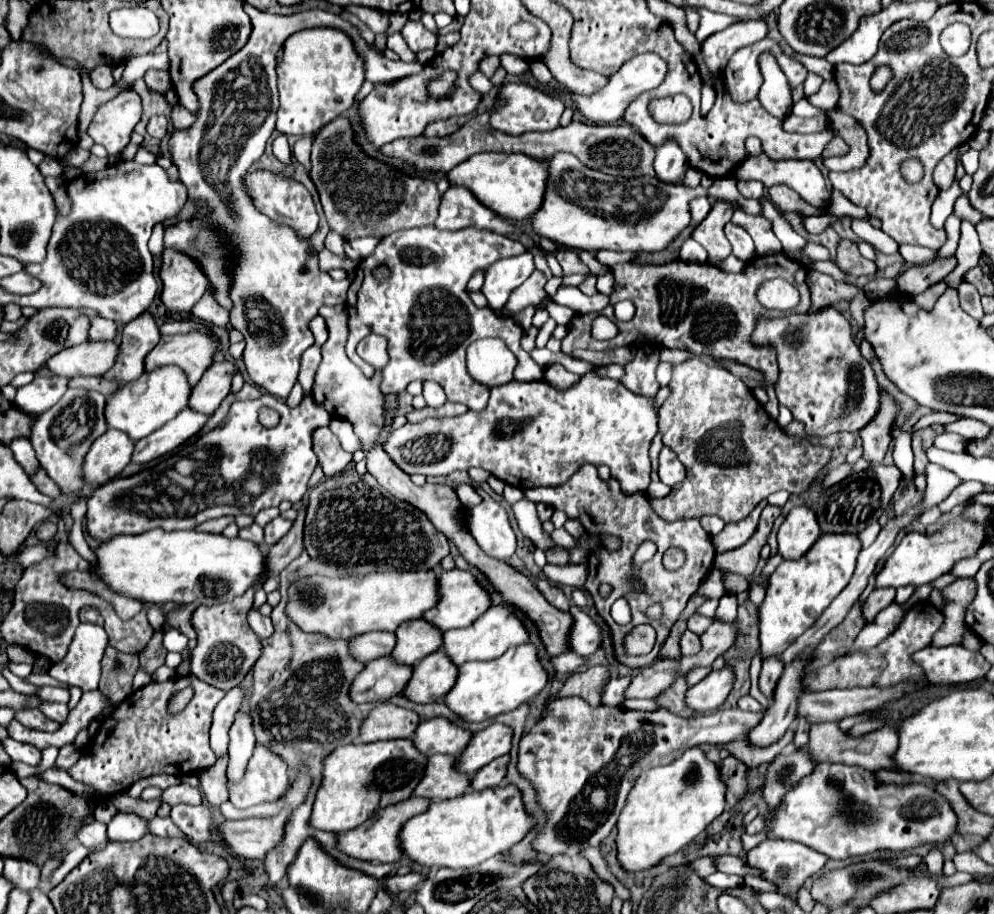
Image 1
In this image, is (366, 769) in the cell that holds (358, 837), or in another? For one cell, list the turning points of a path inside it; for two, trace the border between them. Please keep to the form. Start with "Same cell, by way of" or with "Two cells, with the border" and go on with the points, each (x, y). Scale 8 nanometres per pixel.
Two cells, with the border (338, 835), (351, 831), (353, 828), (358, 828), (367, 820), (376, 817), (379, 810), (393, 804), (398, 804), (401, 800), (406, 800), (413, 795)

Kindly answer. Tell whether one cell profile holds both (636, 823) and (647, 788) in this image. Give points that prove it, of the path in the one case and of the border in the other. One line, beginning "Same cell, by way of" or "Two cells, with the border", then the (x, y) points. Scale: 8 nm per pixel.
Same cell, by way of (640, 806)

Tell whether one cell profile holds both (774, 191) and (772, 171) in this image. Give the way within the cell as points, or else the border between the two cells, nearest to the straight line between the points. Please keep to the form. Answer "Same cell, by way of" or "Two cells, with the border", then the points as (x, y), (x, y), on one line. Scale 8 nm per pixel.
Two cells, with the border (769, 187), (787, 185), (790, 189), (797, 192), (805, 202), (825, 212)

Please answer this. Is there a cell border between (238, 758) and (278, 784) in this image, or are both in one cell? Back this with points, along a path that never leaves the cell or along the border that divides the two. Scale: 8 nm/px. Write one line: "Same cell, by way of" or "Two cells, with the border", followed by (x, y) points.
Two cells, with the border (227, 778), (232, 779), (232, 781), (239, 781), (243, 777), (247, 762), (249, 762), (249, 758), (253, 755), (256, 743)

